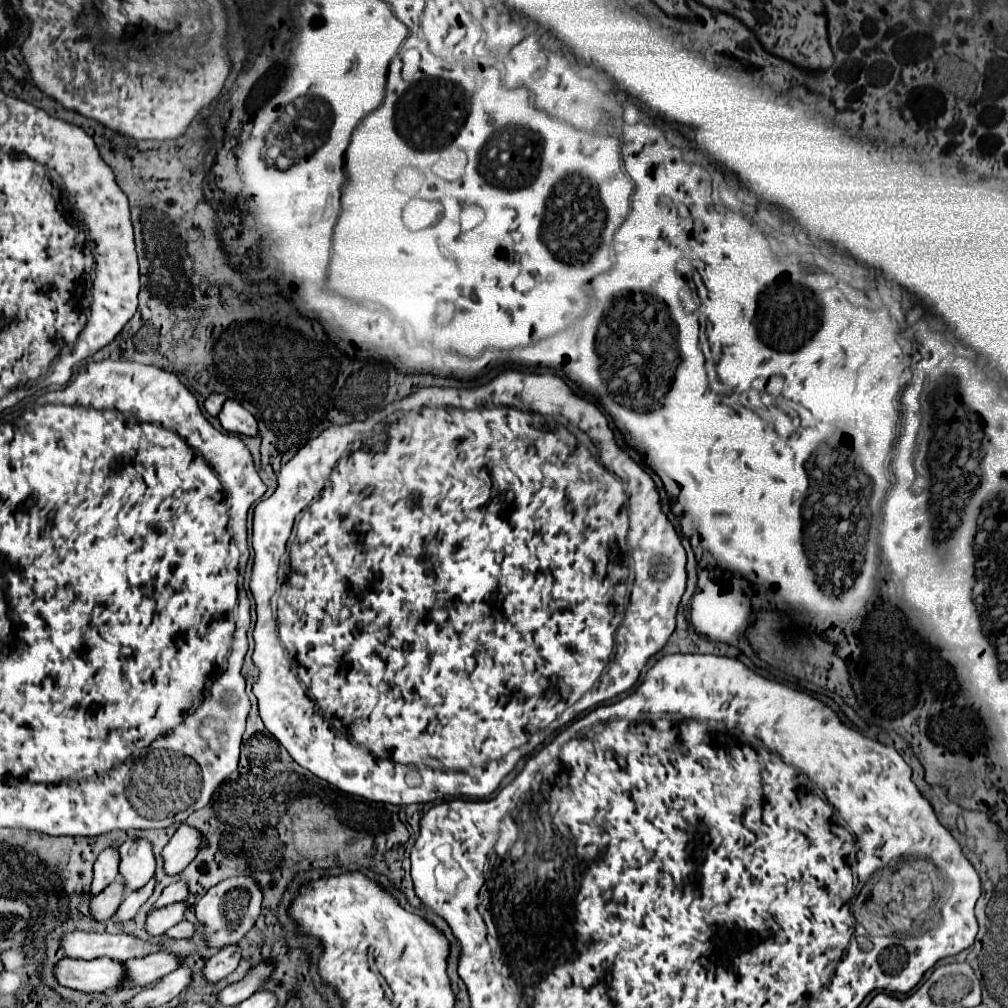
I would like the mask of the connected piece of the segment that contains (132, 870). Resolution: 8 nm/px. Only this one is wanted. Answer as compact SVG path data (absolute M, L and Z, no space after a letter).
M127 838L119 846L121 864L119 876L127 882L127 890L137 890L147 884L147 880L155 874L155 854L153 844L145 838Z

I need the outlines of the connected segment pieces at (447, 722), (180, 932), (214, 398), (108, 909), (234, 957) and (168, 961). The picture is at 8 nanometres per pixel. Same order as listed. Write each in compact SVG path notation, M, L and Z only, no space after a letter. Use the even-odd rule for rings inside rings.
M505 370L485 386L473 390L437 388L437 386L419 388L411 396L391 402L383 410L377 410L363 422L325 428L317 438L309 440L303 448L297 450L297 454L289 462L281 466L281 470L277 472L277 490L269 498L255 504L253 550L255 550L255 562L251 576L251 592L257 604L257 624L253 630L255 638L253 666L259 672L257 680L253 682L253 694L257 696L259 714L265 728L287 748L287 752L299 766L307 768L317 778L333 784L335 788L347 794L395 806L423 804L455 796L465 796L465 798L489 796L497 790L501 780L525 757L512 756L513 750L529 742L528 754L532 747L535 750L544 743L547 732L539 734L535 732L545 730L553 722L558 728L567 726L589 709L596 708L607 700L613 700L623 692L629 692L637 684L641 670L647 666L649 658L657 654L675 632L677 628L675 618L687 586L687 570L685 570L687 554L679 534L675 532L673 524L667 520L665 512L661 510L655 482L643 468L631 462L631 456L627 452L623 452L617 446L615 436L601 410L589 400L573 394L571 388L559 376L548 372L534 374ZM551 416L553 418L563 416L569 428L563 426L559 420L551 420ZM301 510L303 514L297 526L297 538L291 544L289 562L285 562L287 566L285 566L285 580L281 584L281 594L277 600L277 618L273 620L269 602L277 586L277 572L281 566L281 556L285 554L287 538ZM625 538L633 548L631 556L635 572L635 584L629 598L629 606L625 604L625 594L619 592L617 590L619 586L615 584L615 574L625 574ZM609 600L613 602L617 600L617 606L621 608L619 620L617 616L611 618L615 622L609 620Z
M183 918L179 924L175 924L175 926L173 926L169 932L165 932L165 934L171 936L171 938L191 938L195 932L197 932L197 926Z
M211 394L207 400L205 400L205 410L209 412L209 416L217 416L219 414L219 410L221 410L221 406L223 406L223 402L225 402L225 396L223 394Z
M115 880L111 882L101 894L93 896L91 900L91 914L95 920L109 920L117 914L117 908L121 906L125 896L125 882Z
M237 944L221 948L215 956L211 956L207 960L207 964L205 964L205 978L209 982L223 980L225 976L229 976L231 972L237 970L241 958L243 958L243 950Z
M157 952L153 956L127 960L125 968L131 974L127 986L133 988L133 986L147 986L151 982L157 982L163 976L177 970L181 964L183 964L183 958L179 954L171 954L171 952Z

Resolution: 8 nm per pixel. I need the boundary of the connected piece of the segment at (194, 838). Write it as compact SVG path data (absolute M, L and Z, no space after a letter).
M181 824L173 834L171 842L163 850L165 858L165 872L167 874L181 874L183 868L197 856L201 848L207 846L207 838L197 830L189 828L189 824Z

